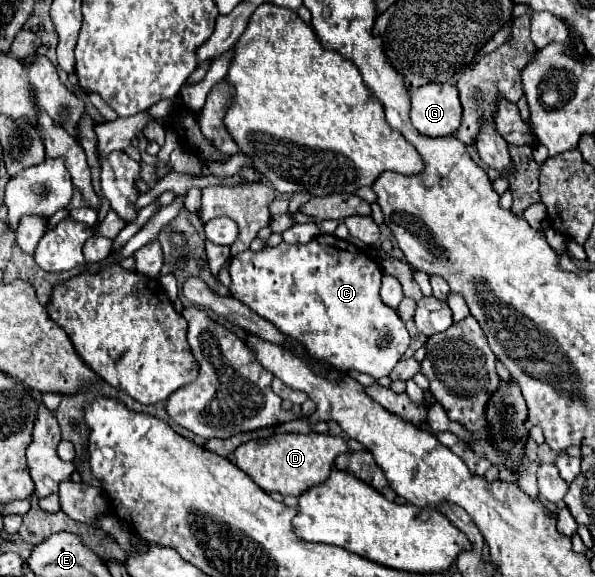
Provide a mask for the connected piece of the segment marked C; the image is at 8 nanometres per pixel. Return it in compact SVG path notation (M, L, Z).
M316 235L306 245L280 243L276 247L264 247L262 251L244 251L234 257L230 267L230 293L238 301L246 303L260 317L274 323L284 335L298 341L306 351L336 369L368 373L374 379L390 375L394 365L402 359L408 349L410 335L406 325L394 309L380 303L380 279L382 269L356 245L338 239L334 235Z

